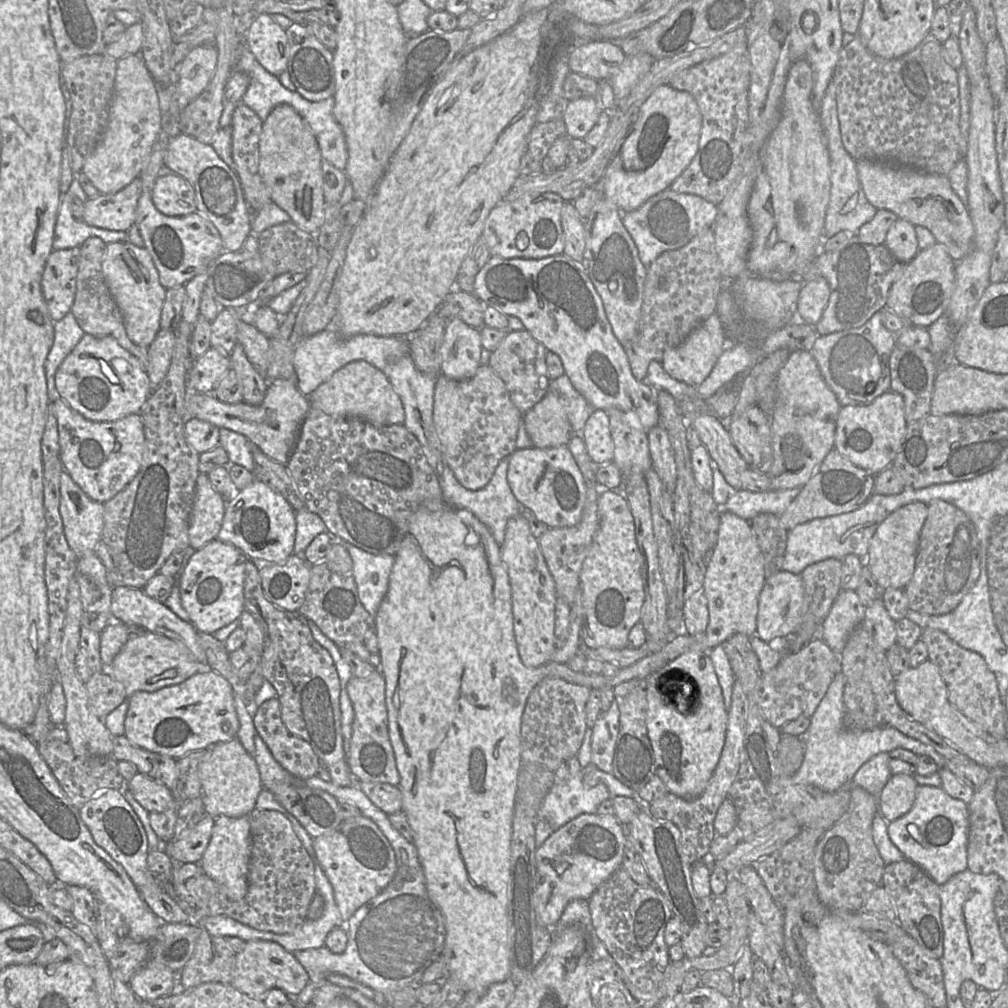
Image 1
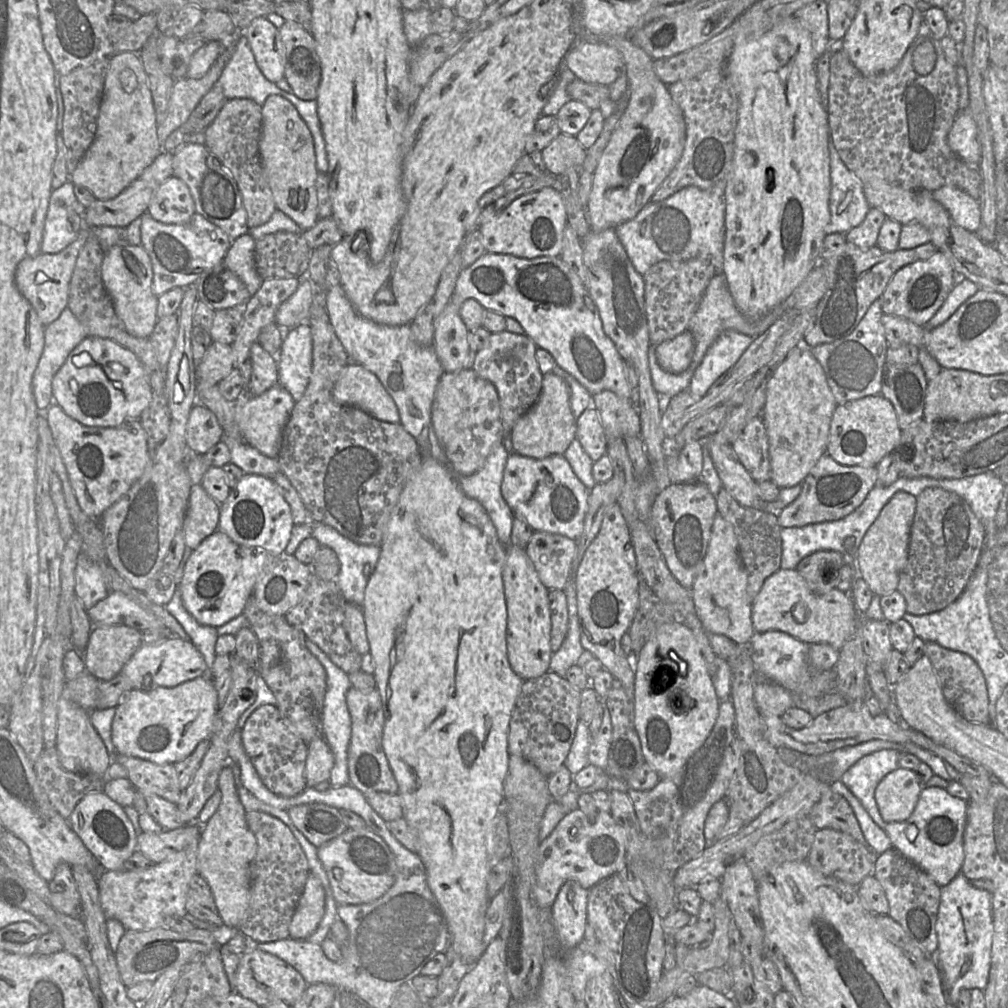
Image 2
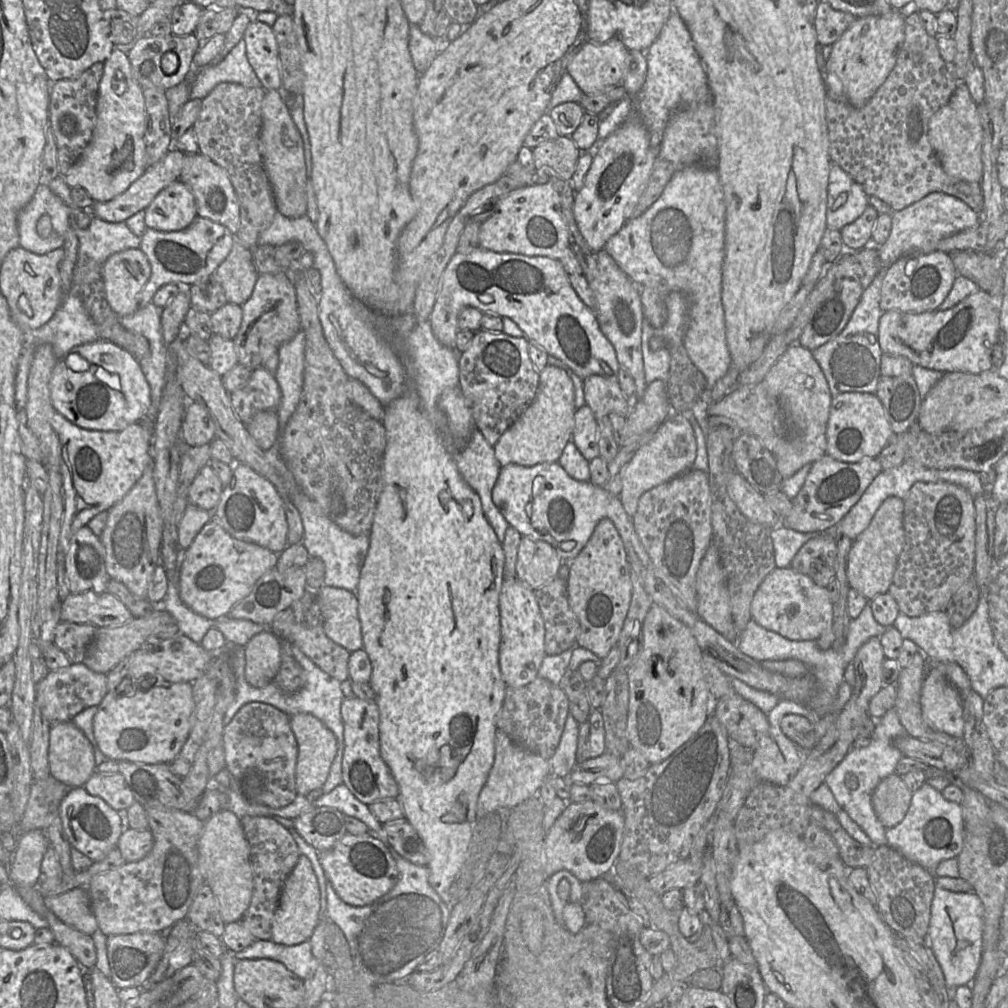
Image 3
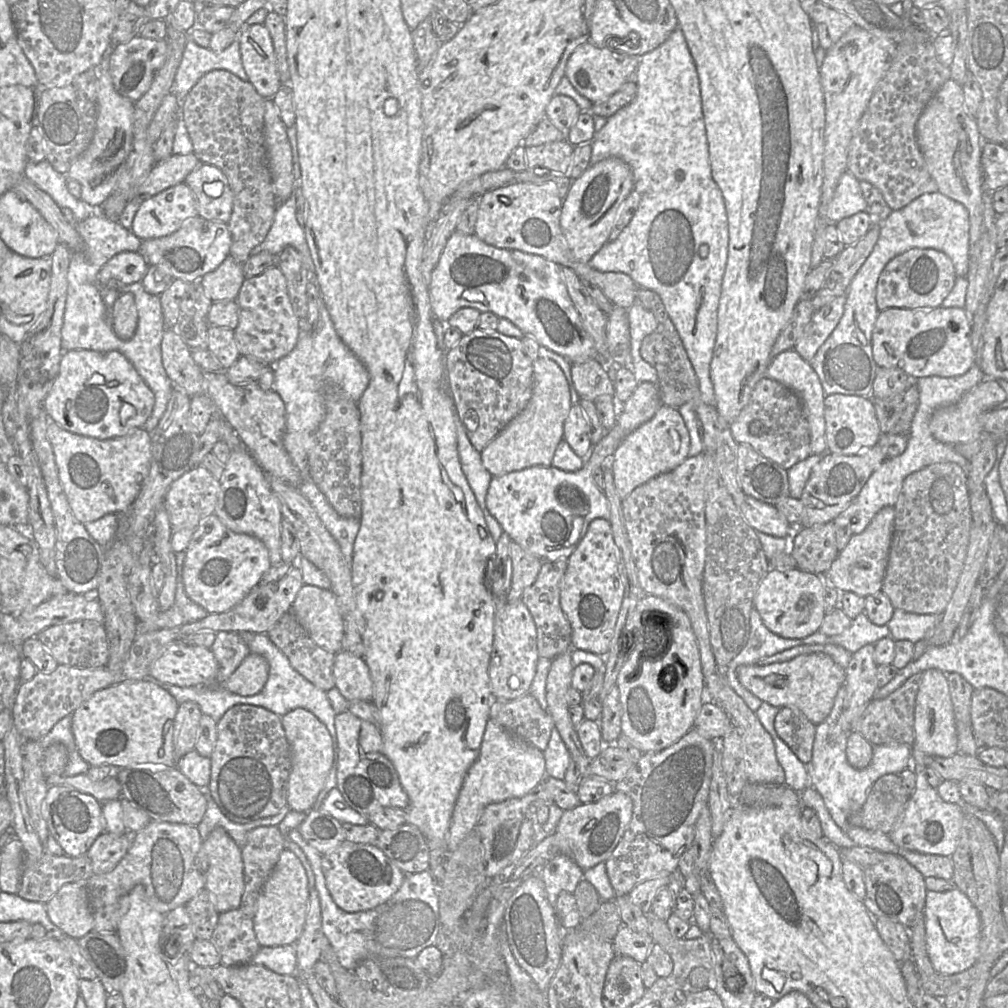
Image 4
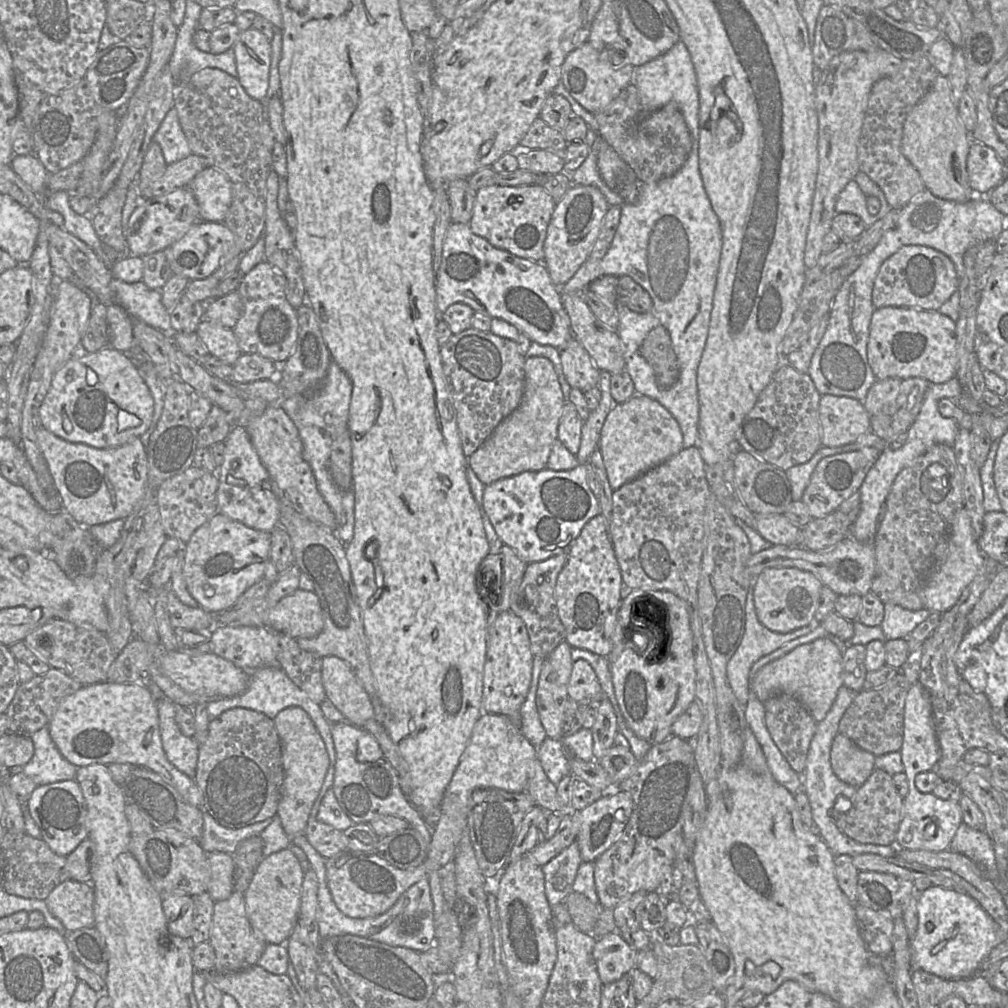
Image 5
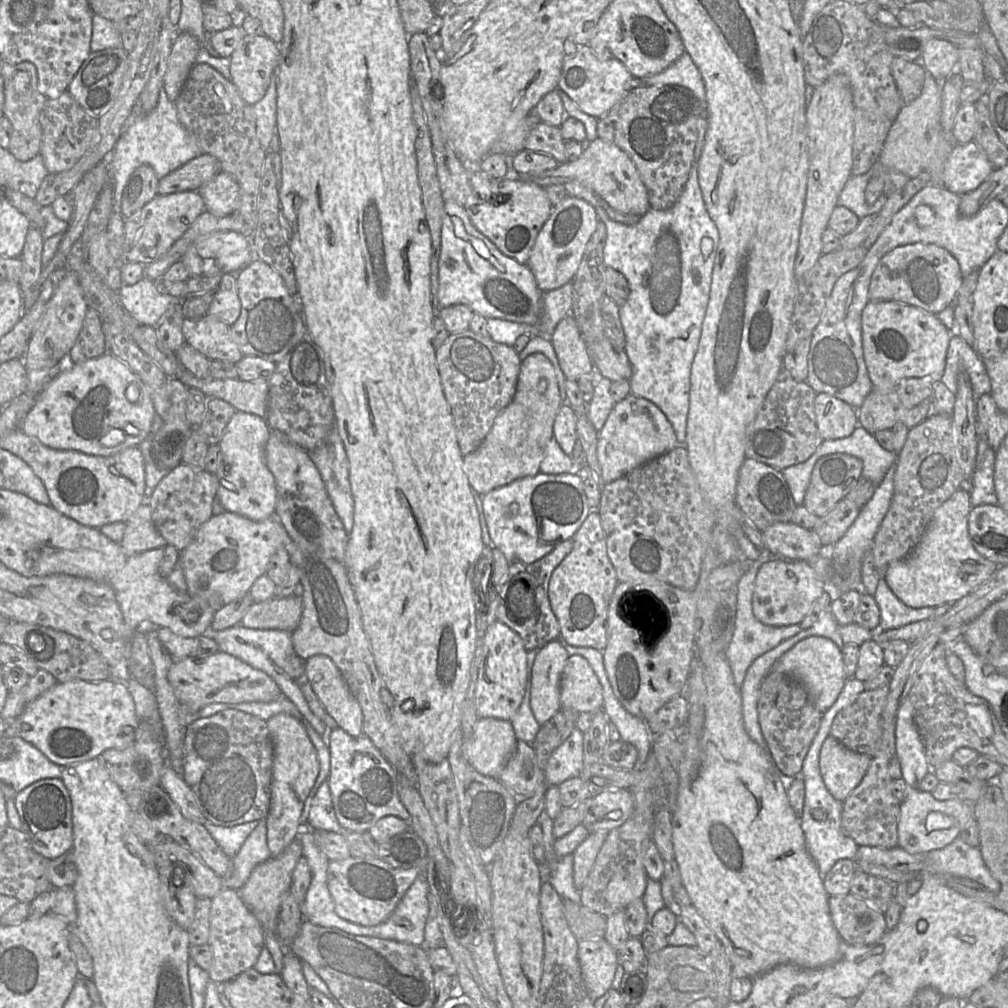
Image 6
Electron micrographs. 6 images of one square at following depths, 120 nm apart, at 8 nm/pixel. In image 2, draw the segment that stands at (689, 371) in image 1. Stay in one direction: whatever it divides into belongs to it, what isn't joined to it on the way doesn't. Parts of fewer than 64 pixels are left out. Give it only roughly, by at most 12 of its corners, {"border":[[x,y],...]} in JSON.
{"border":[[685,331],[657,345],[665,371],[679,374],[690,366],[694,337]]}

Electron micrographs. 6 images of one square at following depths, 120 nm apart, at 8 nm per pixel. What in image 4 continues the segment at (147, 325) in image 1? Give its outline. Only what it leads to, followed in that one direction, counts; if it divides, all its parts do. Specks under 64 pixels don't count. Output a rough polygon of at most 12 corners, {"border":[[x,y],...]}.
{"border":[[122,252],[99,271],[108,308],[118,287],[142,282],[148,263],[140,252]]}

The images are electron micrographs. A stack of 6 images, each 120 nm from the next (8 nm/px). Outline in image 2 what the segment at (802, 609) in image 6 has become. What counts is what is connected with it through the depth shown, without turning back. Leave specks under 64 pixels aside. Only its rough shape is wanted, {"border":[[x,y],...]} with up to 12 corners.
{"border":[[796,569],[753,600],[755,632],[837,651],[857,632],[850,593],[817,595]]}

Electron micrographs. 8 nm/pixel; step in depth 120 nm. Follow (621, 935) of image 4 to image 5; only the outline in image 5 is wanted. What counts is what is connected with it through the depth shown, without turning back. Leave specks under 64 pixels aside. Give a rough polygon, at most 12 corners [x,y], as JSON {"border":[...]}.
{"border":[[619,931],[597,937],[593,958],[602,985],[635,967],[638,951]]}

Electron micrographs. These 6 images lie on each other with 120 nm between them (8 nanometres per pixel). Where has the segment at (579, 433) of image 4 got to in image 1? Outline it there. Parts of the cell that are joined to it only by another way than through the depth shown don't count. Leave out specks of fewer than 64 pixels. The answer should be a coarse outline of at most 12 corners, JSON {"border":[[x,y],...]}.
{"border":[[594,409],[580,432],[595,465],[613,461],[605,410]]}

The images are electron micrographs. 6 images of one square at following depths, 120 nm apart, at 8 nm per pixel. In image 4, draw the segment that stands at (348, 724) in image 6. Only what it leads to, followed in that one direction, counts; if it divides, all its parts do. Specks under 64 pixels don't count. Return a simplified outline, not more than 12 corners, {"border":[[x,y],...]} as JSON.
{"border":[[336,653],[335,687],[348,701],[373,701],[363,657]]}

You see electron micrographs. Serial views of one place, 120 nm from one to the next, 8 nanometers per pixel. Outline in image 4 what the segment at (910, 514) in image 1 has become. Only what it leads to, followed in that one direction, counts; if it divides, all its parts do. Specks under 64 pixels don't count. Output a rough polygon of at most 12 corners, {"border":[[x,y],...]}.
{"border":[[882,508],[822,576],[839,592],[881,591],[895,509]]}

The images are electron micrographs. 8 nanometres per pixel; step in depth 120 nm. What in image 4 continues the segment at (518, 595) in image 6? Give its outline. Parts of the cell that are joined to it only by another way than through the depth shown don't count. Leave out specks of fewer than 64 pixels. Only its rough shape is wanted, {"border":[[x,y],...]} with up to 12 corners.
{"border":[[567,559],[543,561],[520,600],[537,630],[539,657],[571,651],[560,605]]}

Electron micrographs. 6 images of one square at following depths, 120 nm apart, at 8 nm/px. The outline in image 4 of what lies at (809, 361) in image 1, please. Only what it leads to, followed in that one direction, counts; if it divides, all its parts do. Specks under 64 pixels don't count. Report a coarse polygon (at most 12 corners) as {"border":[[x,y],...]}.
{"border":[[794,349],[772,358],[766,377],[797,394],[811,454],[826,453],[826,394]]}

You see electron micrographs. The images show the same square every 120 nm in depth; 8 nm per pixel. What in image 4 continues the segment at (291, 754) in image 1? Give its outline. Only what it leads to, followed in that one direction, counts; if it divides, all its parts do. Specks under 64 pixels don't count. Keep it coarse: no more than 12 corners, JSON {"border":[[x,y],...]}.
{"border":[[237,704],[217,722],[210,796],[236,823],[287,806],[281,717]]}

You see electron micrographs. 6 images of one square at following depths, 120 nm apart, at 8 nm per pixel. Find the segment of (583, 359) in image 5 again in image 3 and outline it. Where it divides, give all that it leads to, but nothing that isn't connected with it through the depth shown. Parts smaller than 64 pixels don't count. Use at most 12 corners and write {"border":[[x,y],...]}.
{"border":[[583,379],[584,400],[595,417],[625,417],[632,403],[617,379]]}

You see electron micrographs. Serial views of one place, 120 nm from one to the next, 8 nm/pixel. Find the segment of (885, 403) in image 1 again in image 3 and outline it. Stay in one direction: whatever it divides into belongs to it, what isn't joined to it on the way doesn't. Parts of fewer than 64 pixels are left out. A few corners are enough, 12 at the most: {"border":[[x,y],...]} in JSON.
{"border":[[875,393],[832,398],[826,454],[856,463],[894,436]]}

